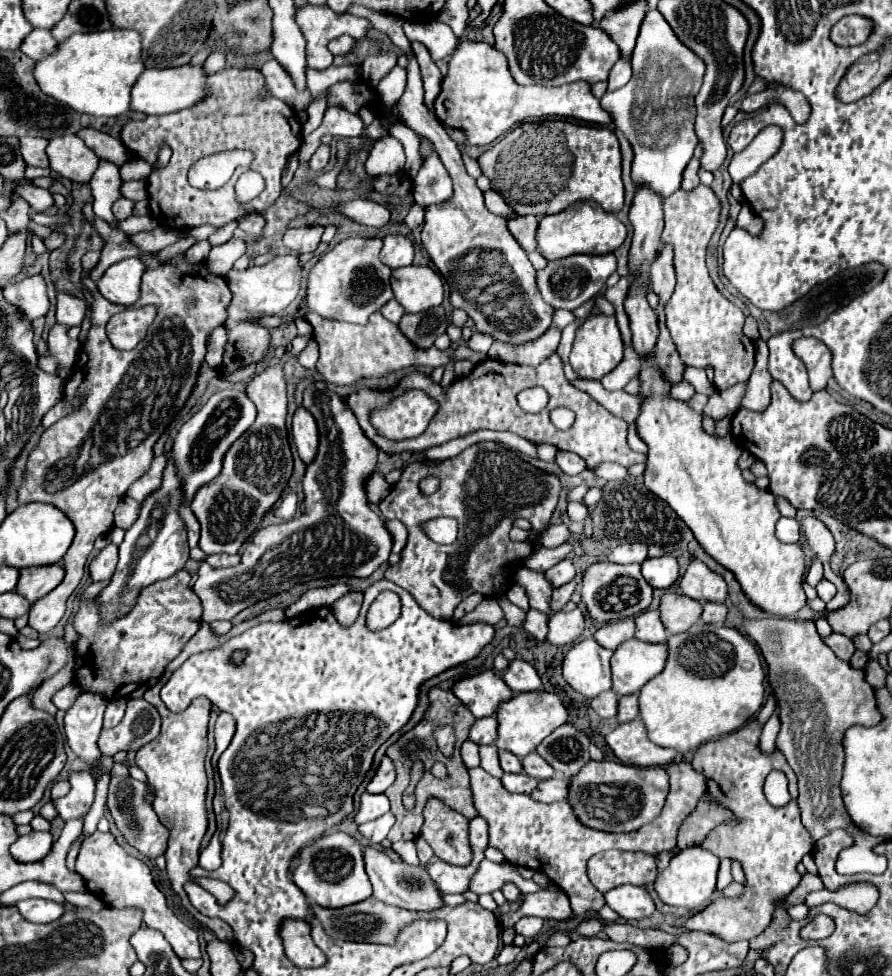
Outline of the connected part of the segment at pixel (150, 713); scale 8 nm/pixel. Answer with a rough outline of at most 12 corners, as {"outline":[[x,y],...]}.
{"outline":[[130,698],[126,716],[98,740],[104,756],[138,750],[160,732],[160,714]]}

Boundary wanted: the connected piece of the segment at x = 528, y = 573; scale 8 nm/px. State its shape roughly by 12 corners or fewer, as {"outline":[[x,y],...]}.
{"outline":[[516,570],[530,608],[548,614],[552,584],[544,574]]}

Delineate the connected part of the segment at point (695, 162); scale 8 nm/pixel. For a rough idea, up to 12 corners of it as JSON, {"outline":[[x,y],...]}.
{"outline":[[700,146],[684,170],[682,188],[692,190],[698,180]]}

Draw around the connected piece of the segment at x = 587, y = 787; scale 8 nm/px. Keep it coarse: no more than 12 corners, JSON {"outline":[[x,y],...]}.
{"outline":[[590,760],[570,780],[580,824],[632,832],[658,818],[664,768]]}

